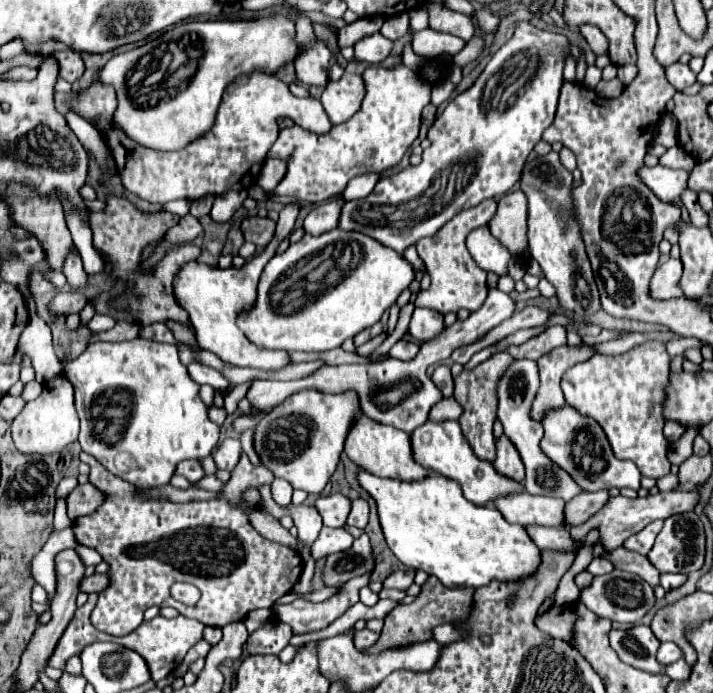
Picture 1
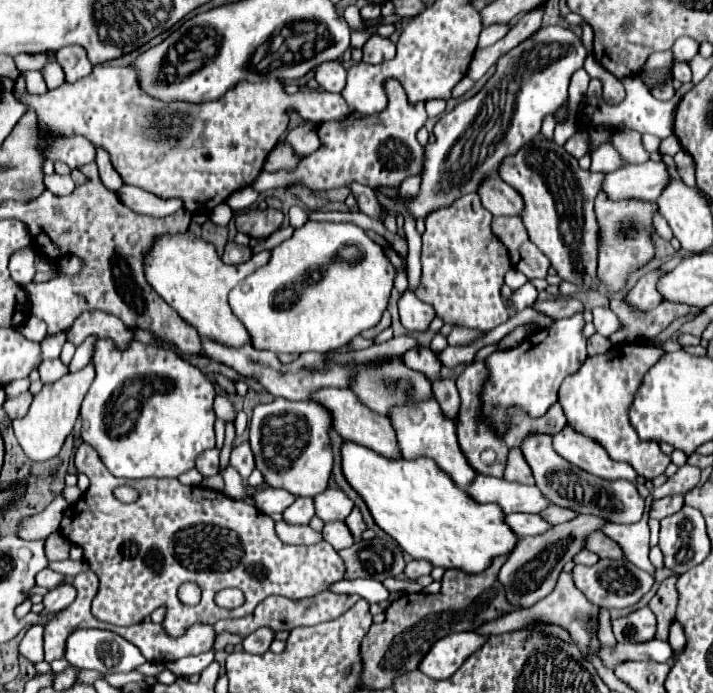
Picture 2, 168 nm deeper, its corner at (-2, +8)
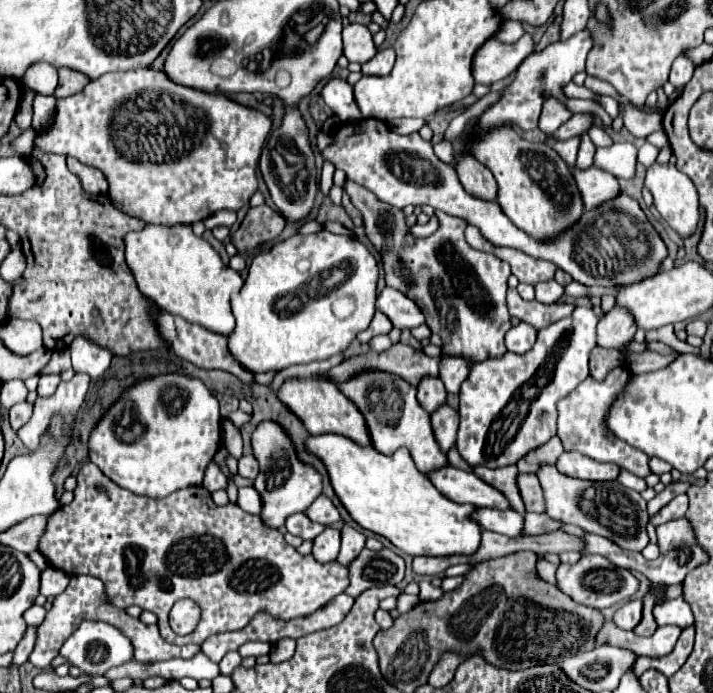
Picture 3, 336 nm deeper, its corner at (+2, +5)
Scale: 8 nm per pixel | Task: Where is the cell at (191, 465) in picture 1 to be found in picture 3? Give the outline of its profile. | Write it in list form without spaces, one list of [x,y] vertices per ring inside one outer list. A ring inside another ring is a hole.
[[[210,463],[210,467],[206,469],[204,487],[208,491],[216,491],[216,489],[226,489],[228,487],[228,479],[226,479],[226,475],[220,471],[220,467],[216,463]]]

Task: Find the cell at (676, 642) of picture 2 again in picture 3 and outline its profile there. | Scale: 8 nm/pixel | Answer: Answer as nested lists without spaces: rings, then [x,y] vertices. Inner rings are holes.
[[[680,596],[669,600],[666,605],[656,605],[654,607],[654,621],[658,625],[680,625],[688,627],[694,623],[689,604]]]

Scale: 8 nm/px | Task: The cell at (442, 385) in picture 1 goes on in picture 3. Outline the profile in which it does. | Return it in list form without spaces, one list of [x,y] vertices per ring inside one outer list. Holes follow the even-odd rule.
[[[450,405],[440,407],[432,415],[432,429],[436,443],[440,445],[442,453],[448,453],[456,445],[456,433],[458,433],[458,411],[454,411]]]

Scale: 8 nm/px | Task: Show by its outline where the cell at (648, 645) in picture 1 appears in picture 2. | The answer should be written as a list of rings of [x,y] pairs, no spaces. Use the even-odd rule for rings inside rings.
[[[640,608],[624,618],[612,620],[618,642],[648,642],[656,636],[656,616],[650,608]]]

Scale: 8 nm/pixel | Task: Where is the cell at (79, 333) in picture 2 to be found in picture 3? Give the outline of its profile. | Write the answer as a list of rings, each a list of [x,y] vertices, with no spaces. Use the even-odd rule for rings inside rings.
[[[74,339],[70,345],[72,353],[72,367],[76,373],[86,373],[92,379],[98,379],[108,369],[112,355],[92,343],[86,343],[86,339]]]

